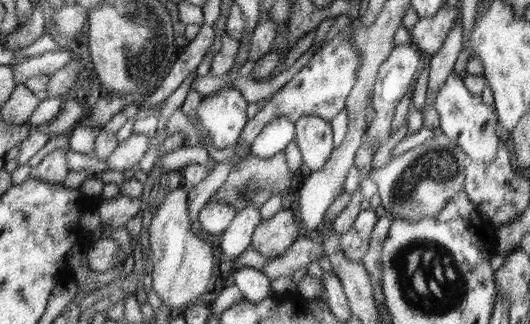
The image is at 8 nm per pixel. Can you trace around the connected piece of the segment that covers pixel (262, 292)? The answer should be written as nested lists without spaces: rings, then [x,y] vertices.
[[[243,267],[234,270],[232,277],[234,277],[236,285],[240,288],[243,298],[250,302],[266,300],[273,294],[271,290],[272,280],[259,269]]]

